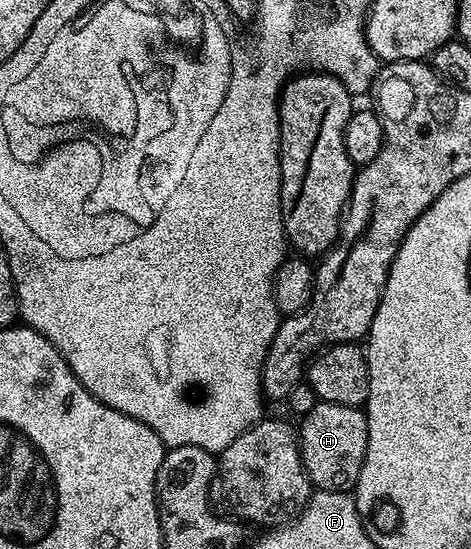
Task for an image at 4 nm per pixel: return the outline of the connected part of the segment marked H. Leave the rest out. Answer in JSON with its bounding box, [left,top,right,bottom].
[297,402,367,492]

